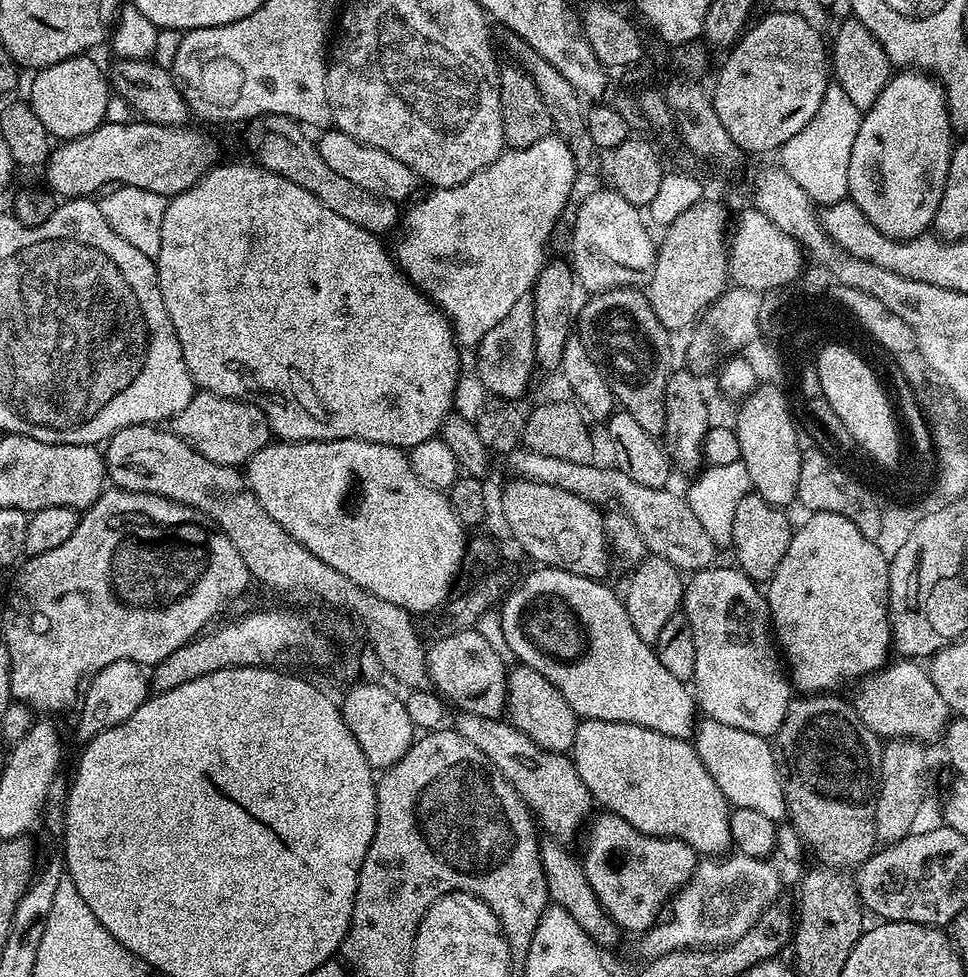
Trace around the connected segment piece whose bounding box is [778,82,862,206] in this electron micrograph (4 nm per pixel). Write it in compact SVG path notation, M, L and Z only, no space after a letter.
M835 82L829 83L822 104L818 106L818 114L814 114L810 123L779 149L779 167L790 174L790 178L794 178L802 190L806 190L813 204L823 206L849 199L850 150L854 146L861 115L861 109L856 108L850 98L846 98L844 91Z

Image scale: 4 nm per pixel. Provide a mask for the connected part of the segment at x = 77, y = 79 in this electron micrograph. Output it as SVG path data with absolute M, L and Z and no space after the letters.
M87 55L71 56L49 68L39 69L32 80L30 103L34 114L38 114L42 126L46 126L48 135L57 141L77 140L90 134L95 128L105 123L110 99L110 80L104 72L88 60Z

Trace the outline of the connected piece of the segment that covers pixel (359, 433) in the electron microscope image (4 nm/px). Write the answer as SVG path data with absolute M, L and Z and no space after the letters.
M217 163L216 167L211 168L193 188L187 188L185 192L180 192L177 196L168 200L166 218L162 218L162 246L154 258L162 302L166 306L166 314L170 314L170 322L178 334L178 342L182 346L182 358L186 358L186 366L192 375L193 385L197 389L213 392L231 400L247 400L250 404L256 404L262 410L262 414L266 414L268 424L272 428L273 437L279 438L284 442L294 440L365 440L375 444L385 444L391 448L411 450L414 446L418 446L418 442L426 442L433 439L441 431L446 417L453 411L456 382L462 375L462 369L460 369L460 355L462 355L462 352L456 343L456 338L451 324L448 323L447 316L400 271L400 265L396 263L393 253L389 249L388 252L384 249L385 241L381 237L375 236L373 232L362 230L362 226L354 226L354 222L346 222L346 218L342 218L342 214L334 214L334 210L322 206L322 202L318 202L318 198L314 198L314 194L310 194L306 190L302 190L302 186L298 186L294 182L290 182L270 170L266 170L259 163L224 163Z

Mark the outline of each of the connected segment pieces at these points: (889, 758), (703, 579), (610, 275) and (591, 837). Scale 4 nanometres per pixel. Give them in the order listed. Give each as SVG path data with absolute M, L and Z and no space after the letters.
M892 738L880 754L880 788L876 792L876 839L885 845L897 843L913 831L912 823L924 800L924 748L918 740Z
M720 567L702 568L693 572L684 585L682 614L690 622L690 630L694 634L694 700L699 711L701 708L709 720L772 738L786 718L788 701L793 699L794 692L770 635L768 606L761 589L760 592L756 589L759 588L757 581L749 578L739 567Z
M604 186L601 192L592 192L576 208L576 221L572 224L572 257L570 263L577 285L585 288L585 293L595 294L611 288L635 288L647 285L656 265L657 241L648 233L645 217L640 217L641 209L626 202L622 194Z
M607 810L601 811L601 813L601 816L593 815L586 828L588 849L582 852L586 882L590 882L590 890L594 890L596 901L600 903L602 910L606 910L606 914L615 924L625 933L643 934L657 920L661 919L662 913L669 907L672 897L692 877L698 863L698 853L686 842L675 840L669 836L642 834L642 830L630 826L630 822L626 822L626 818Z

